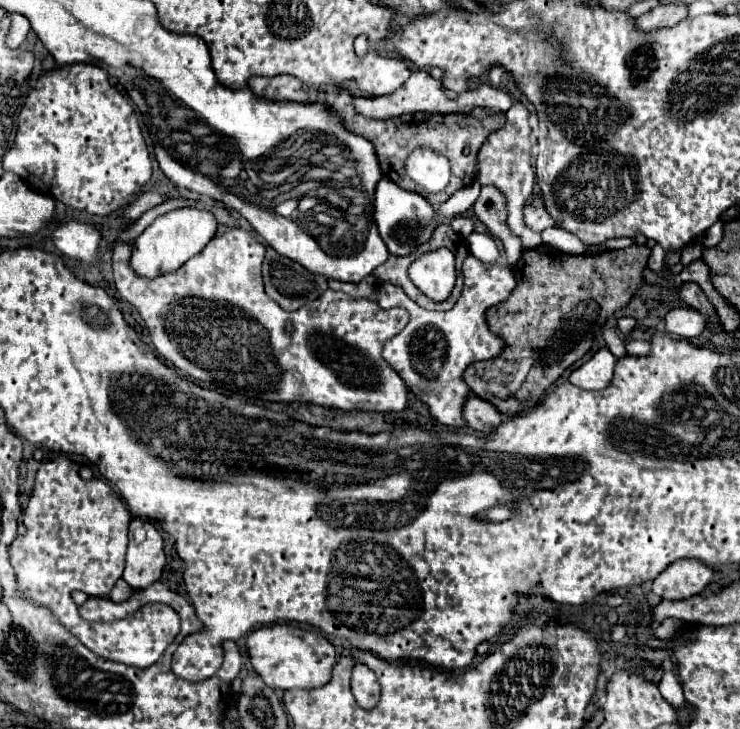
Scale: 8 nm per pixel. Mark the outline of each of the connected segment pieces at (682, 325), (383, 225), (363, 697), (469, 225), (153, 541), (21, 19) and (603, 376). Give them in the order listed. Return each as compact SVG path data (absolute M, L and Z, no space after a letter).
M676 307L666 315L666 331L684 339L698 337L708 325L708 319L692 307Z
M382 177L376 187L376 203L374 203L374 219L380 231L382 241L386 243L392 255L410 255L418 245L428 243L434 229L438 227L434 207L418 193L406 191L392 183L390 179Z
M364 665L354 667L354 675L350 679L350 685L352 685L352 693L358 701L358 705L362 705L362 709L376 707L376 703L378 703L378 683L376 683L374 673L368 667L364 667Z
M462 216L455 217L450 225L454 232L463 237L469 236L474 231L473 221Z
M132 519L128 539L124 581L128 581L134 591L140 591L160 579L166 563L164 545L156 527L142 519Z
M14 13L12 15L12 25L10 25L10 31L8 31L8 37L6 37L6 45L12 47L12 49L20 47L20 43L26 39L28 31L30 31L28 19L20 13Z
M604 347L604 349L596 351L588 363L584 363L576 371L572 371L570 383L574 383L576 387L582 387L582 389L604 389L612 381L614 363L616 363L614 355Z

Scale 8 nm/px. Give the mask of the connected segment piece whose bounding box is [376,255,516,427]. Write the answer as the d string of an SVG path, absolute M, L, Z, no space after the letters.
M468 255L464 265L464 289L456 305L446 311L426 311L418 307L404 291L402 287L396 287L392 283L378 283L376 285L376 301L378 305L390 305L390 307L404 307L410 315L408 325L388 339L382 349L382 357L386 363L402 377L406 387L428 405L430 415L448 427L466 427L466 421L462 417L464 403L470 395L468 385L462 379L464 369L472 361L486 361L498 357L506 343L502 337L490 331L486 321L486 311L494 305L498 305L502 299L506 299L516 281L508 267L502 265L486 265L478 261L476 257Z

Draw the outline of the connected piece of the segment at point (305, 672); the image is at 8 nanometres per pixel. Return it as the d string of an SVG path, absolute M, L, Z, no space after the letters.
M285 624L258 627L246 637L246 651L250 655L254 671L272 689L316 689L330 679L330 671L336 663L334 647L314 631L304 631Z

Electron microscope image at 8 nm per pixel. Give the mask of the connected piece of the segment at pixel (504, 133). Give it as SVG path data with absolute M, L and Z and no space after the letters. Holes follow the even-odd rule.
M514 103L512 105L512 117L508 115L504 127L498 129L494 135L490 135L486 139L486 143L480 147L476 157L478 157L476 179L482 185L498 187L506 195L506 201L508 201L508 227L510 227L510 231L516 233L522 239L524 249L540 246L540 243L542 243L540 233L536 233L530 227L526 227L524 217L522 217L522 209L524 209L528 197L532 195L532 187L534 187L534 181L536 181L534 169L532 169L532 161L530 161L528 109L522 103ZM514 171L518 171L518 175L514 175Z

